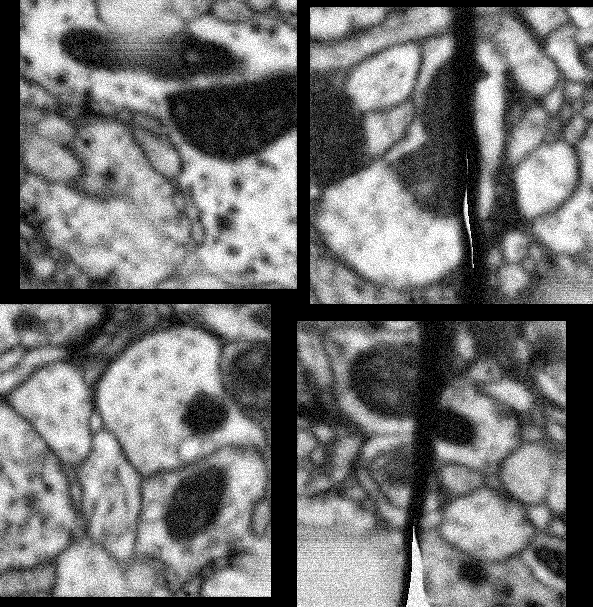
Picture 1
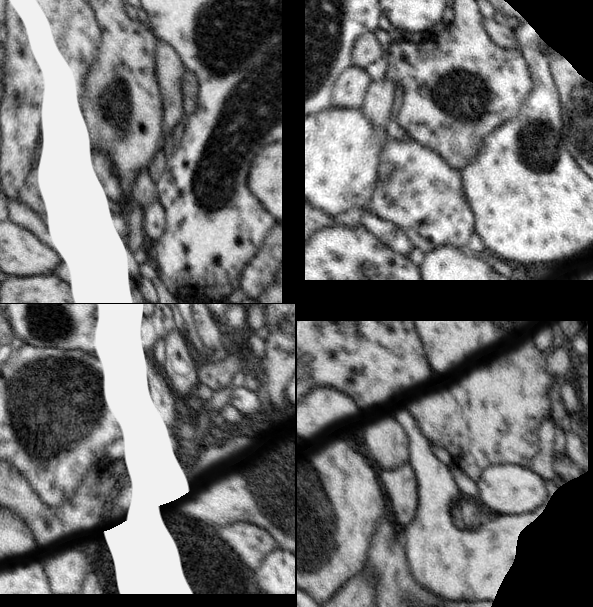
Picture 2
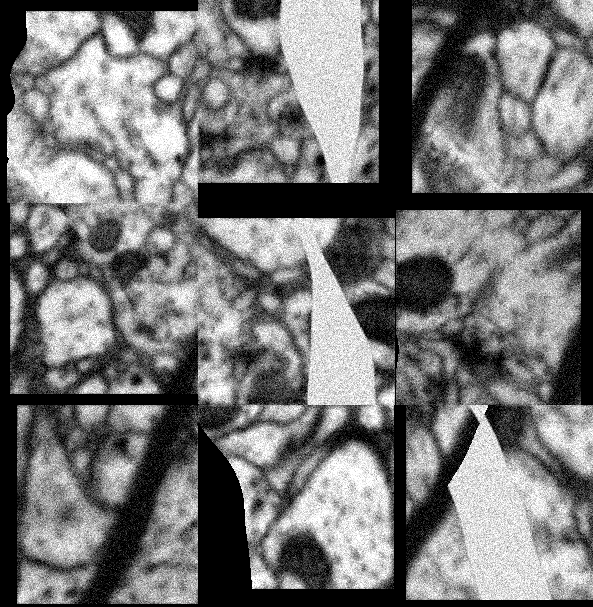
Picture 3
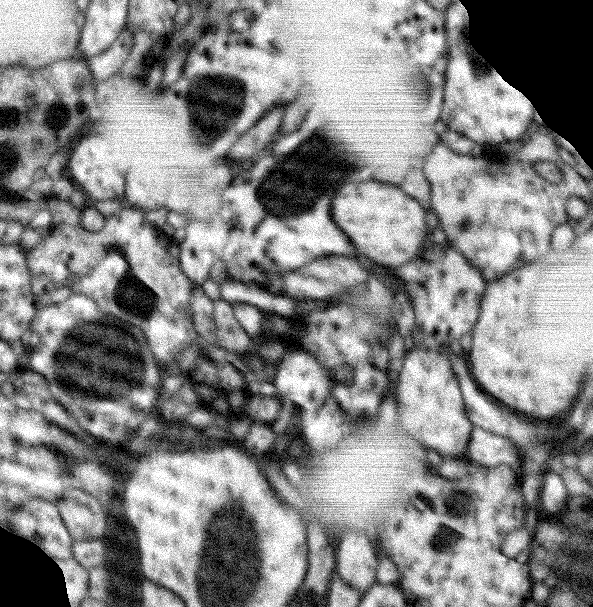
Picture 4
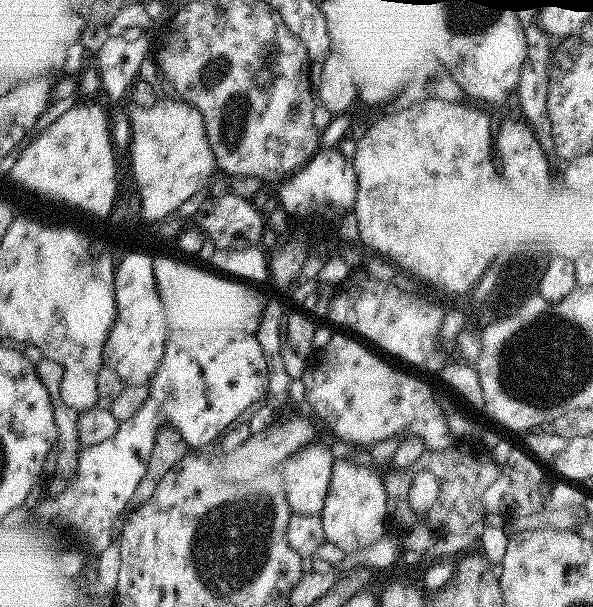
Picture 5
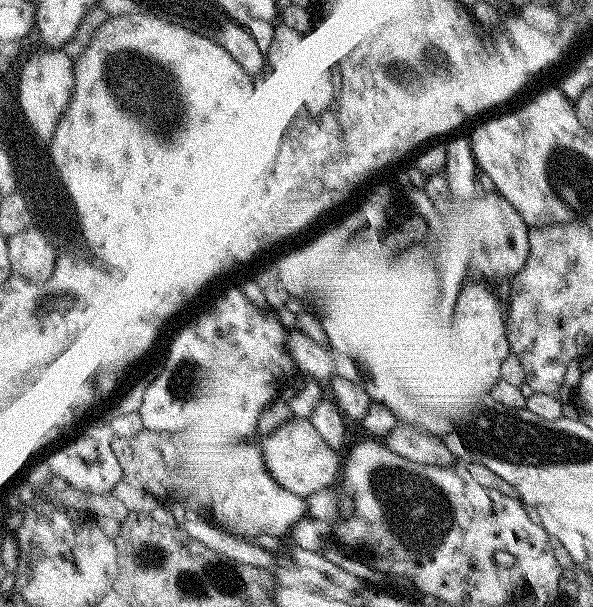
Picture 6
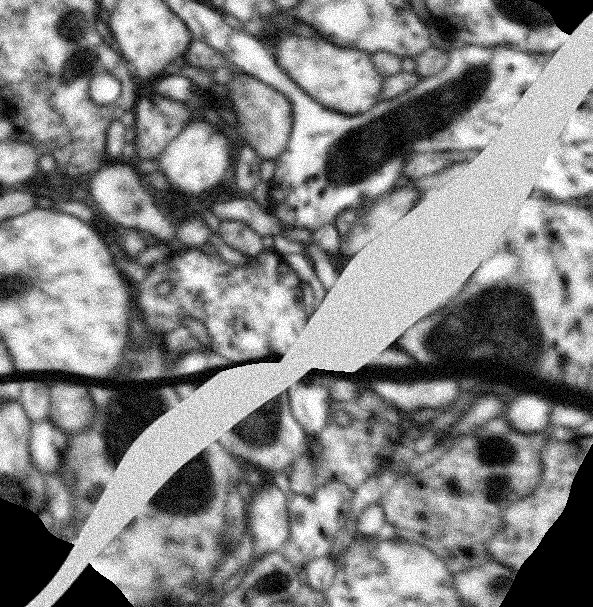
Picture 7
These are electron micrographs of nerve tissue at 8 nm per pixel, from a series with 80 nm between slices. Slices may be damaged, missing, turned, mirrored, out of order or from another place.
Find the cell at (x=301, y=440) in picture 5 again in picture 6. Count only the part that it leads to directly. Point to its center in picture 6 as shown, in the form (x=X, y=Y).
(x=407, y=442)

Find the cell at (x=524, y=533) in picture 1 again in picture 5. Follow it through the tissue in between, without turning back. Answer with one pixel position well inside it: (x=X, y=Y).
(x=356, y=512)

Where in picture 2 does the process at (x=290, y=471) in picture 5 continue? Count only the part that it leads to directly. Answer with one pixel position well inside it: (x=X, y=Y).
(x=19, y=253)

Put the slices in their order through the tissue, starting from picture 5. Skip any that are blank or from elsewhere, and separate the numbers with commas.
5, 3, 7, 6, 4, 2, 1

